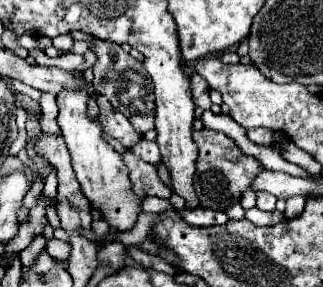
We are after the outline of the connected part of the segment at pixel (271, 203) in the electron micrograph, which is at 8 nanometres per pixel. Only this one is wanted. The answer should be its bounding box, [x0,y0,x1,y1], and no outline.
[256,193,276,211]

